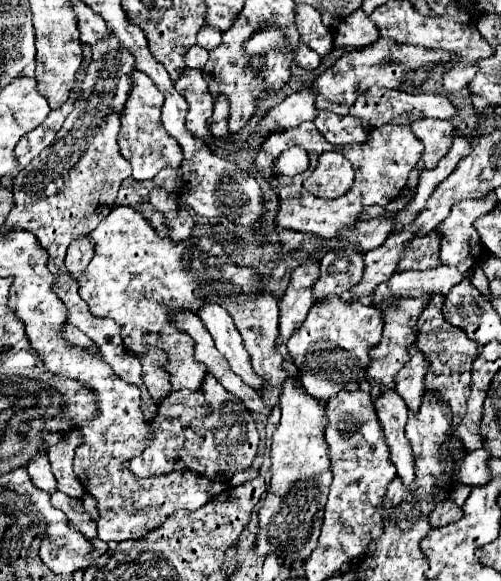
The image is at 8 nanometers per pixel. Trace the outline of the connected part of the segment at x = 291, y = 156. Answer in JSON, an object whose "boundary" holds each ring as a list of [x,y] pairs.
{"boundary":[[[293,146],[287,152],[283,152],[275,164],[275,174],[283,176],[297,176],[303,174],[309,168],[309,156],[303,148]]]}

